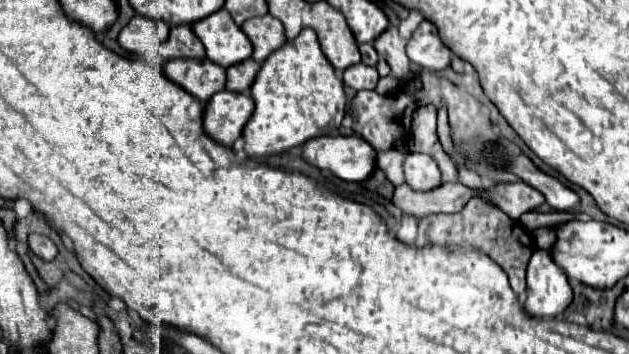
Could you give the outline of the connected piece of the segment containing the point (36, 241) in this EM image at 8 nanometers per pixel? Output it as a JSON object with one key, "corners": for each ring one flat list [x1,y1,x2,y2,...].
{"corners":[[31,233,31,235,29,235,29,249,31,249,35,255,39,255,41,259,45,259,45,261,51,261,53,257,57,257,57,247,55,247,55,243,53,243,49,237,43,237,43,235]]}

